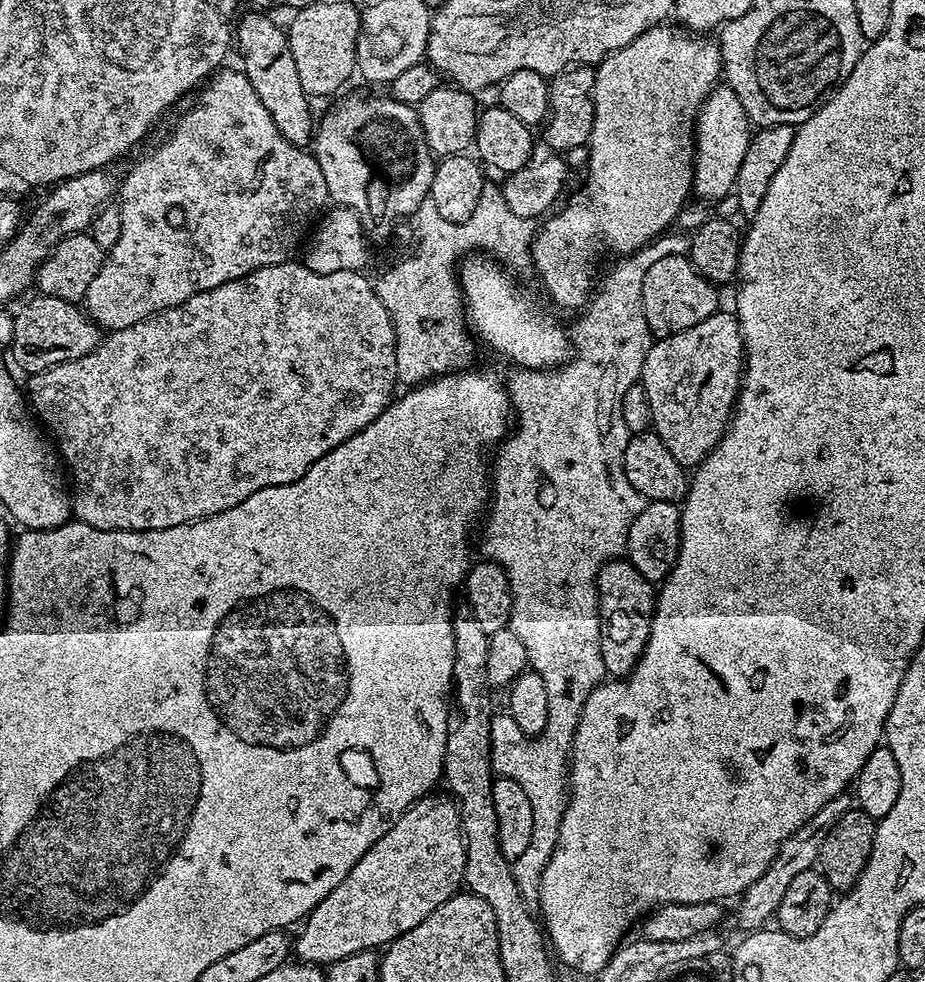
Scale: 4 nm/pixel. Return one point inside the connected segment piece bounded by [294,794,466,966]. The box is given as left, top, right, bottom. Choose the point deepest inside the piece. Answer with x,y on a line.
419,863

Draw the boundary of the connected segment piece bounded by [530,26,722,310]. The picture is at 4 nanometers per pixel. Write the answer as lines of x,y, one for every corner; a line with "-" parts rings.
657,26
651,28
650,30
646,30
639,36
638,38
634,38
634,42
630,42
626,46
622,46
616,52
611,52
610,55
604,60
601,60
599,64
595,65
596,69
596,77
594,78
594,94
592,97
594,98
594,126
592,127
592,133
590,134
590,138
588,139
588,143
586,145
586,153
588,152
588,189
585,192
576,192
573,194
572,197
568,200
568,205
565,208
557,207
555,211
551,213
548,217
548,221
545,222
543,225
542,223
539,225
538,231
532,241
532,254
530,257
531,263
534,265
536,264
536,272
540,275
540,280
544,283
544,288
548,291
548,296
550,299
553,300
556,304
561,304
564,308
576,308
575,310
583,309
584,305
588,303
590,299
590,293
593,291
594,288
594,280
592,284
592,255
596,252
596,247
599,244
605,244
606,247
609,248
612,252
620,252
616,254
631,254
638,251
639,248
643,248
645,244
651,244
653,240
656,239
657,236
667,233
669,231
668,228
671,226
672,223
676,220
676,215
679,214
680,211
684,208
684,199
687,196
691,197
693,195
692,191
692,157
694,155
694,133
696,130
696,113
700,111
700,108
704,104
704,99
708,97
709,94
712,93
712,89
717,87
718,81
721,79
722,76
722,65
720,63
720,45
717,43
715,39
712,38
705,38
703,35
700,34
693,34
691,31
688,30
679,30
680,32
675,32
674,29
668,28
669,26

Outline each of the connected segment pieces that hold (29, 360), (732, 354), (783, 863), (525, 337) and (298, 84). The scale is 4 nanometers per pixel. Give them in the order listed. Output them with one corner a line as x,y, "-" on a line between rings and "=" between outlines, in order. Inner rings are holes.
36,294
21,312
15,313
15,318
10,360
27,374
44,372
62,362
82,358
82,354
90,354
90,350
97,348
102,339
100,327
71,300
=
718,310
714,314
710,314
710,318
706,318
706,322
698,322
698,326
690,326
690,330
682,330
678,334
659,337
646,354
646,362
640,371
638,383
646,390
646,398
650,398
651,431
655,432
658,438
662,438
666,450
670,450
670,454
674,454
674,462
678,462
686,470
695,469
697,464
702,463
710,454
710,450
714,450
714,446
723,438
724,431
728,429
732,419
732,410
736,407
736,396
740,393
740,377
744,375
744,339
740,333
740,324
735,315
731,311
724,311
=
851,795
836,796
830,802
826,802
826,806
822,806
822,810
814,814
814,818
807,820
798,830
794,830
794,834
790,834
790,838
782,842
780,853
766,870
766,874
762,874
762,878
758,878
758,882
751,884
747,892
743,893
744,905
740,908
740,924
744,930
763,929
764,920
771,921
775,917
778,906
782,902
782,894
786,894
786,889
790,886
794,874
807,872
816,864
822,838
826,838
830,826
834,826
834,822
838,822
838,818
842,818
842,814
846,814
853,804
854,800
=
472,254
459,265
458,279
463,303
466,305
467,319
471,327
480,335
484,344
489,344
500,356
513,360
520,368
555,368
567,361
570,355
570,336
562,325
548,312
539,312
528,296
516,289
516,284
507,276
509,273
497,261
484,254
=
263,11
246,12
234,24
234,44
240,47
240,56
244,59
242,70
246,78
250,78
250,86
254,86
262,106
266,106
274,126
278,126
278,134
282,134
286,142
307,149
314,140
314,116
312,120
312,108
308,105
311,104
310,98
302,90
302,82
294,66
294,54
290,54
288,33
270,17
264,16
268,14

